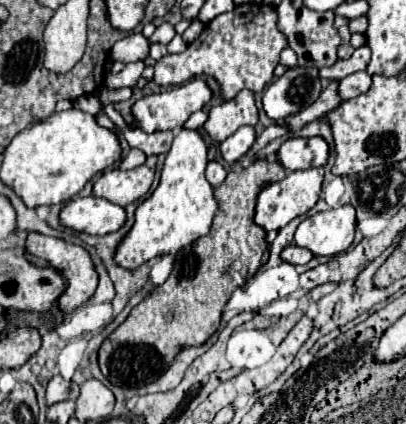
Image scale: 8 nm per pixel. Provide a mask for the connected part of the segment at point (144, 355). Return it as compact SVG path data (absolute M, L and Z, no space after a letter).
M254 160L248 168L242 170L230 170L224 184L214 190L216 202L218 202L218 212L214 216L212 228L206 236L198 238L194 244L186 246L174 262L172 274L168 280L152 290L152 294L142 300L130 316L104 340L98 362L102 374L120 388L142 388L146 384L152 384L158 380L172 364L176 354L186 348L186 346L200 346L204 344L220 326L220 314L224 304L230 300L232 292L242 286L248 278L248 274L256 274L256 270L262 266L262 256L268 250L268 240L266 232L262 226L254 222L254 206L256 206L256 196L260 190L272 182L278 182L286 176L286 170L282 168L280 162L268 162L268 160Z

